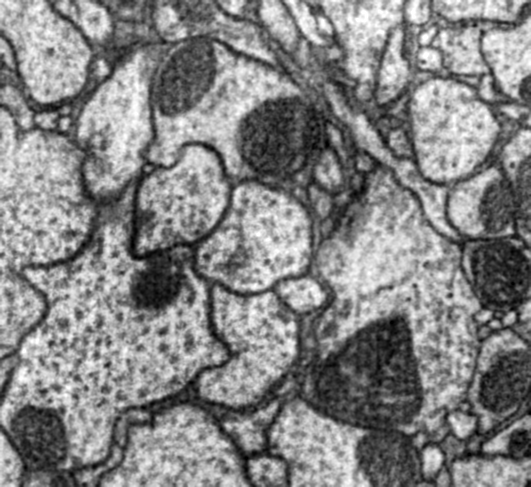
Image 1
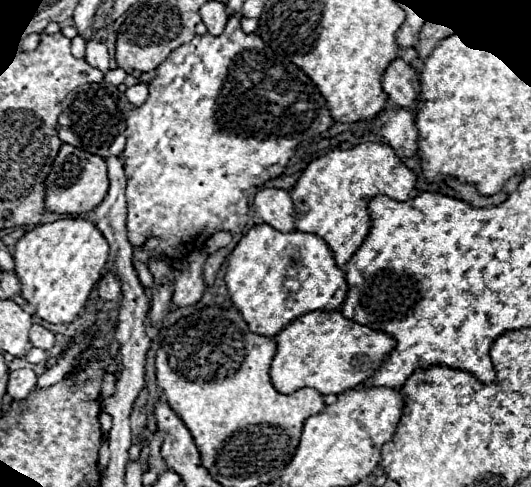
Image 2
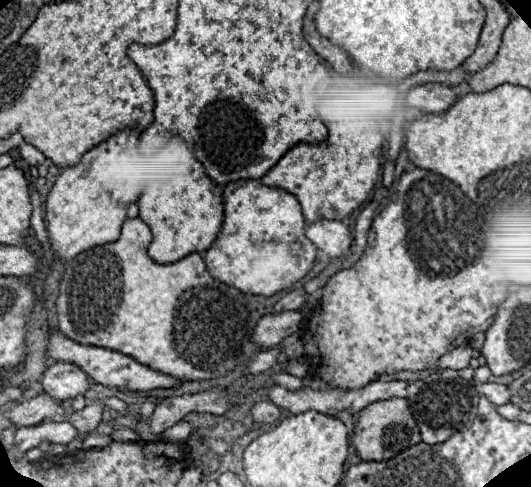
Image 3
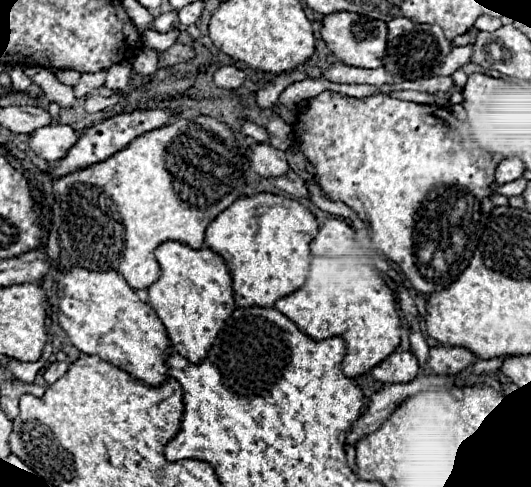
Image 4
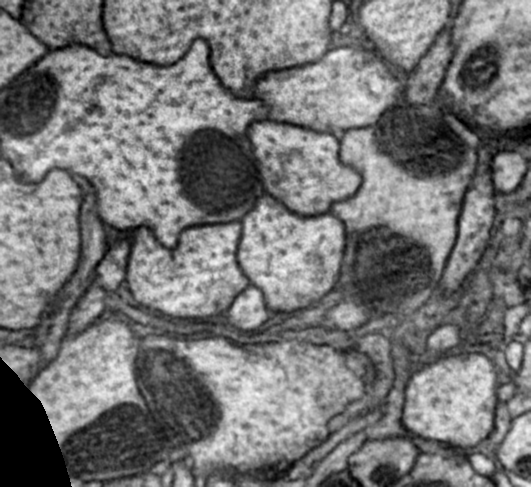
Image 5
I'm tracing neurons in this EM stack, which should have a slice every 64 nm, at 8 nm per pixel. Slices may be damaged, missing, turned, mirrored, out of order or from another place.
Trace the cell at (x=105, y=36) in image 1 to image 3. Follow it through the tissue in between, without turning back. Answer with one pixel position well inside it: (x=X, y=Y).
(x=0, y=258)

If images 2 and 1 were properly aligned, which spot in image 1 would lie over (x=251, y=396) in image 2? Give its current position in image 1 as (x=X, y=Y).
(x=219, y=126)

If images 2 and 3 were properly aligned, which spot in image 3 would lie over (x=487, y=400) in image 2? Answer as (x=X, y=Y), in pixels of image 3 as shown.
(x=110, y=52)

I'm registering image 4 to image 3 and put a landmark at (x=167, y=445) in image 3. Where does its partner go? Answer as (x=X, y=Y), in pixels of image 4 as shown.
(x=134, y=62)

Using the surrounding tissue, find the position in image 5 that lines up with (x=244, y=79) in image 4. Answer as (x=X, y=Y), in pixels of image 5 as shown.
(x=428, y=351)

